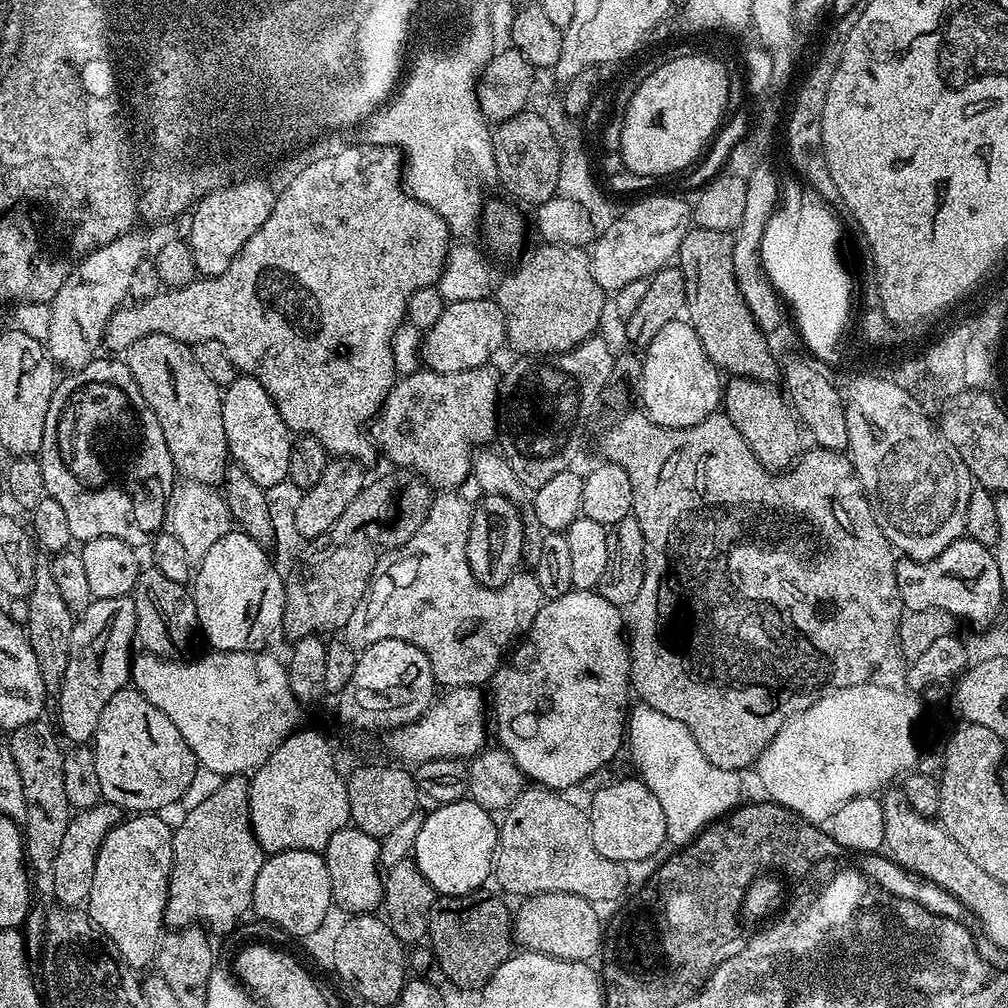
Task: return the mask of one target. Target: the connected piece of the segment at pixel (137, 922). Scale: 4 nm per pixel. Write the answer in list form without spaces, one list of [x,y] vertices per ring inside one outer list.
[[[136,814],[121,819],[108,831],[96,855],[94,882],[86,897],[88,915],[118,946],[121,961],[132,970],[141,970],[151,960],[153,963],[162,939],[160,928],[165,927],[173,829],[160,818],[156,814]]]

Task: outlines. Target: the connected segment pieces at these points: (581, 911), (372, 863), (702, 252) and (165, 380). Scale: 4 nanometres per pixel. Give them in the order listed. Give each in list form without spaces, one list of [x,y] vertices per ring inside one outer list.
[[[537,892],[521,904],[514,912],[514,940],[521,949],[581,962],[591,961],[591,956],[601,951],[602,920],[600,924],[593,901],[569,892]]]
[[[345,826],[330,838],[328,847],[322,852],[329,868],[332,883],[332,898],[349,914],[372,914],[383,905],[384,882],[380,863],[381,841],[366,834],[361,828]]]
[[[695,226],[687,229],[678,253],[678,267],[684,275],[686,290],[686,316],[717,369],[725,368],[736,378],[772,382],[778,376],[778,360],[770,344],[768,348],[769,337],[761,332],[736,285],[732,244],[733,237],[727,232],[711,232]]]
[[[152,332],[129,346],[126,363],[142,398],[150,406],[154,418],[158,418],[173,469],[185,480],[223,485],[224,472],[230,465],[230,453],[226,430],[222,426],[222,392],[214,382],[210,382],[202,366],[194,362],[191,347],[166,334]]]

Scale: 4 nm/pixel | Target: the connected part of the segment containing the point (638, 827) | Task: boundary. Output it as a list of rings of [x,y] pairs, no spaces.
[[[617,779],[590,796],[592,809],[587,809],[588,827],[592,829],[592,841],[606,858],[617,862],[644,860],[666,844],[668,827],[658,798],[650,791],[643,779]]]

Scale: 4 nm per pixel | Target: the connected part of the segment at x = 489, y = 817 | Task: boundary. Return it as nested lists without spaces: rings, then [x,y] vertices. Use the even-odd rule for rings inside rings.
[[[470,798],[441,804],[424,816],[414,847],[416,865],[425,878],[445,896],[468,896],[493,875],[496,858],[498,824],[493,813],[487,812]]]

